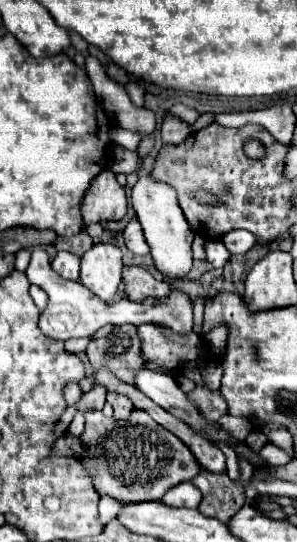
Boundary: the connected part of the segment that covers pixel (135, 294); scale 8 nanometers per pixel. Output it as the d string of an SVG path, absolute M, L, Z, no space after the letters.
M124 267L124 283L130 301L144 301L148 297L164 299L170 293L170 285L166 281L154 279L142 267Z

